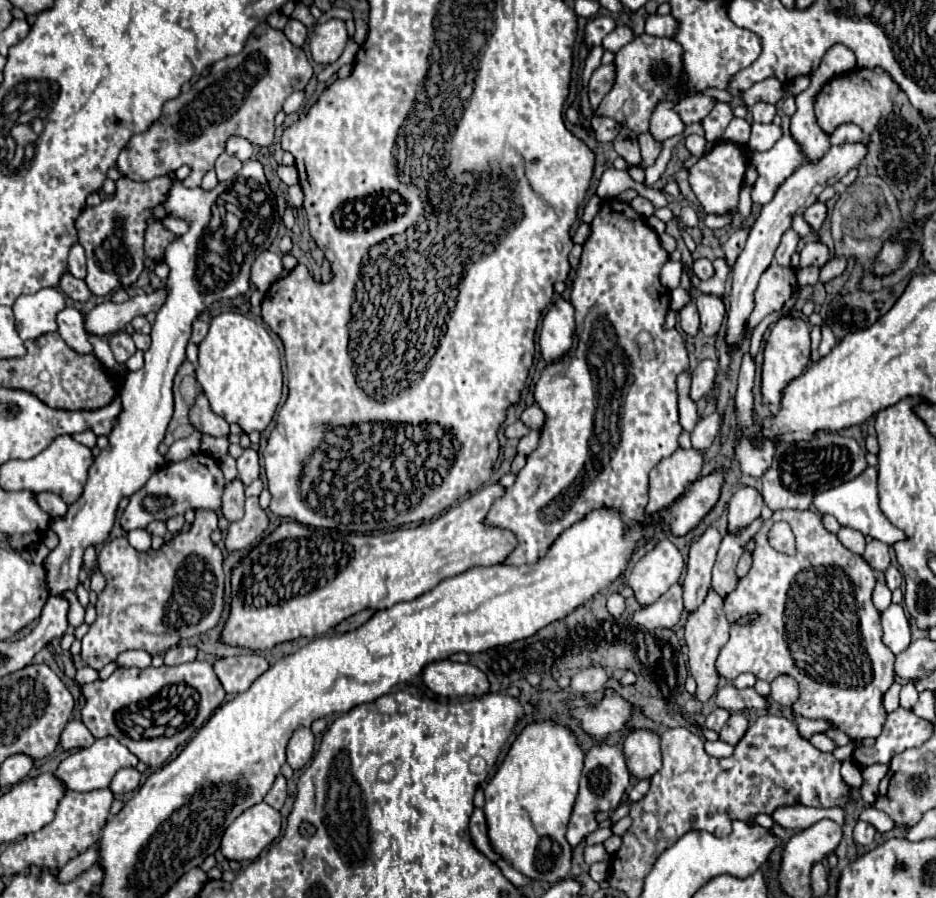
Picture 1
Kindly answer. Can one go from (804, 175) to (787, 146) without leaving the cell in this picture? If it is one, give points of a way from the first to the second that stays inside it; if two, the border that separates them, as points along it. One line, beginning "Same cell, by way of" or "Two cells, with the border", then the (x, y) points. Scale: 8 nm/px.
Two cells, with the border (762, 207), (773, 200), (777, 188), (806, 161)

